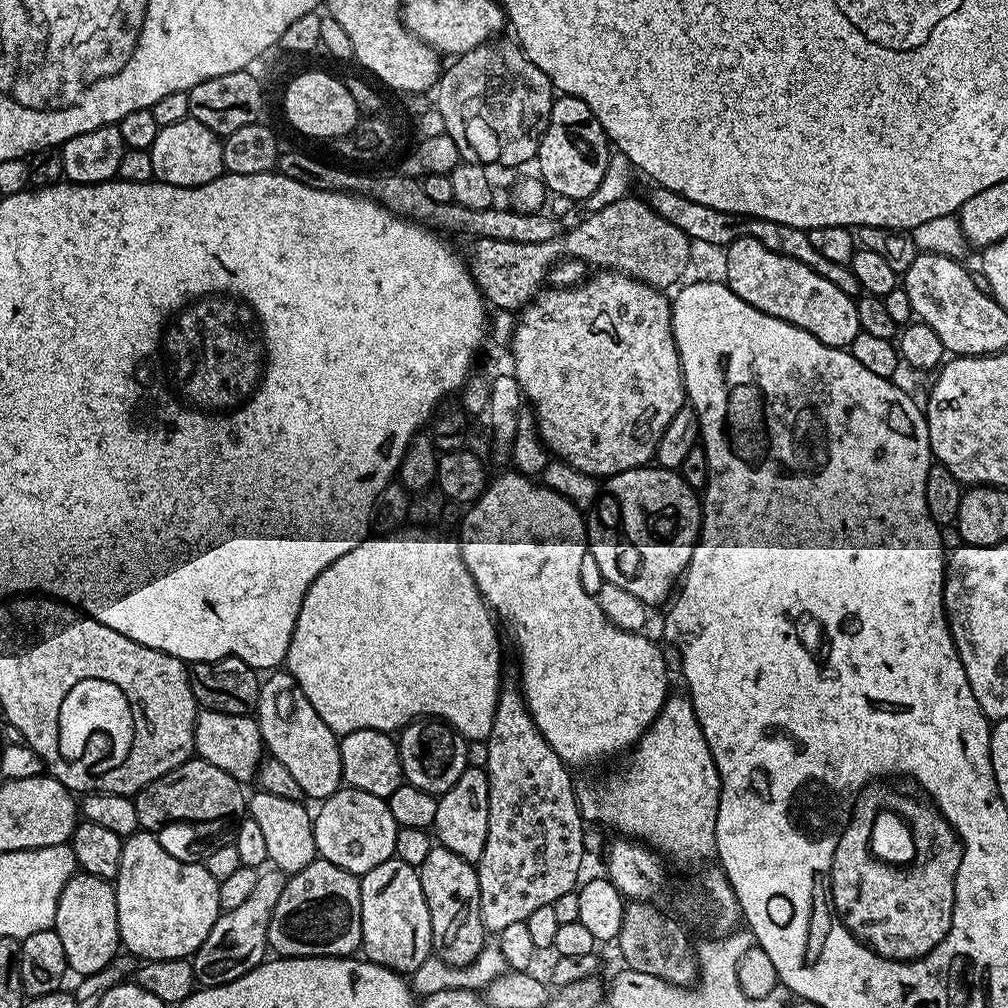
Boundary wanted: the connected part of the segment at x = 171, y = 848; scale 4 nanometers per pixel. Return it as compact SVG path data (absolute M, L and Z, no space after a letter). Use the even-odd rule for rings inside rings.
M193 758L182 766L170 770L162 778L147 784L141 792L136 793L134 803L138 822L143 831L158 834L168 853L182 862L195 864L203 861L207 853L218 846L226 846L236 835L236 828L246 815L246 792L243 792L241 781L235 780L226 770L218 770L210 762ZM180 836L188 844L180 844Z

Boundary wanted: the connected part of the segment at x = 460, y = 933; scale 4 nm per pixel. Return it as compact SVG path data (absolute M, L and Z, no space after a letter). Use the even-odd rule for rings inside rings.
M433 846L426 862L418 869L422 882L422 894L426 894L426 906L430 910L432 923L432 946L435 955L443 958L447 964L466 966L478 958L478 954L486 947L486 929L483 924L482 906L479 905L479 874L477 865L466 858L458 858L454 850L446 850Z

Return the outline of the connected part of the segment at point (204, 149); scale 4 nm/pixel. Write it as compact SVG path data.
M191 118L174 122L174 126L160 129L158 138L154 138L154 146L150 151L154 177L161 184L179 188L197 188L206 186L225 175L224 146L221 137L206 126L202 126L202 122Z

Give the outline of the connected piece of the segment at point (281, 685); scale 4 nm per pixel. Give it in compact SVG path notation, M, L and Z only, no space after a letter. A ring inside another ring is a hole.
M276 670L260 686L258 706L254 713L256 724L264 739L267 755L282 762L294 777L294 782L302 786L307 799L323 802L330 798L344 784L342 774L342 754L336 733L318 718L318 710L310 706L306 694L296 687L296 679L287 670Z

